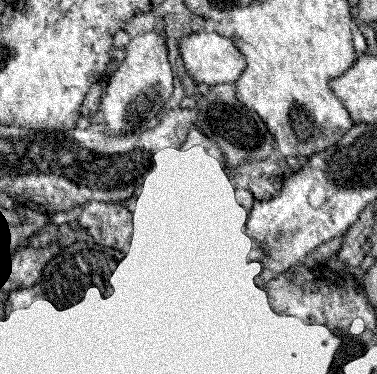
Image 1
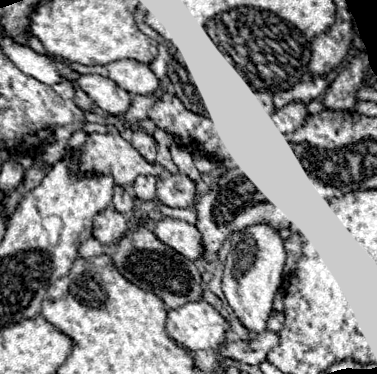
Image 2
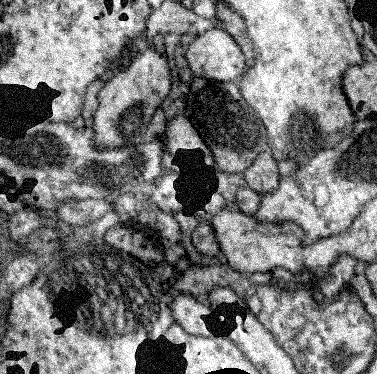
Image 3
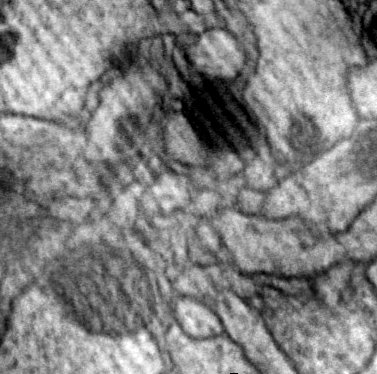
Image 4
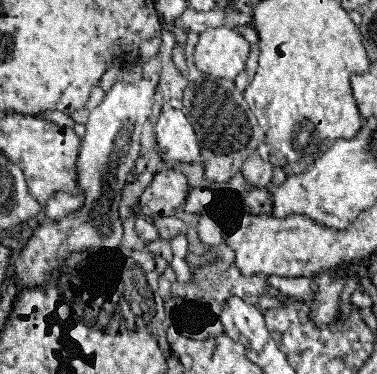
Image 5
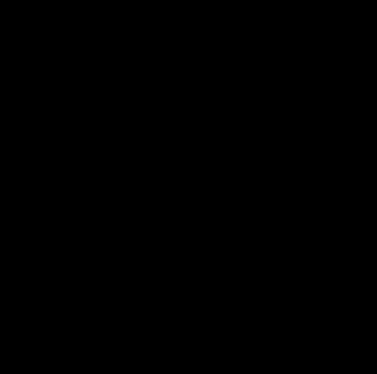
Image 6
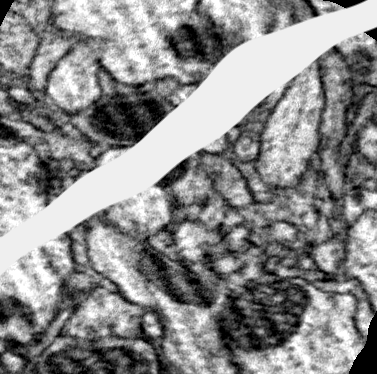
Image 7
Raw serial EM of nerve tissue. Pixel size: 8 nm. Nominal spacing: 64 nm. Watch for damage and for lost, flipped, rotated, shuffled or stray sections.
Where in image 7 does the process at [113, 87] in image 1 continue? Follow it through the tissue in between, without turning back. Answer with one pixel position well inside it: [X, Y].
[190, 301]

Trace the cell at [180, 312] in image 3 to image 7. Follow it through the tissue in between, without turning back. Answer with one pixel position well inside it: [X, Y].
[329, 257]

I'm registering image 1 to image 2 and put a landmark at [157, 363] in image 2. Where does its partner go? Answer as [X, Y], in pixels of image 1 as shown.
[265, 34]

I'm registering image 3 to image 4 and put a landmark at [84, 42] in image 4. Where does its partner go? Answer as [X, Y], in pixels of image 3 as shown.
[84, 42]

